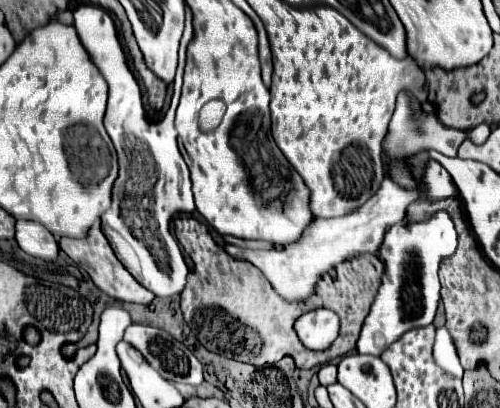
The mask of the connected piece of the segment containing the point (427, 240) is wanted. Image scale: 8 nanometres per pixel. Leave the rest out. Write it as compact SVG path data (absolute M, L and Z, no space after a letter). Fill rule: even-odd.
M439 212L439 216L431 216L429 220L421 222L415 222L405 216L399 224L387 230L379 250L379 260L385 264L383 282L379 294L375 296L371 312L361 328L361 336L357 342L357 350L361 354L379 356L389 344L399 340L407 330L423 328L433 322L439 304L439 278L437 278L439 262L451 256L455 248L457 248L457 232L447 212ZM381 336L387 342L385 346L381 344Z

